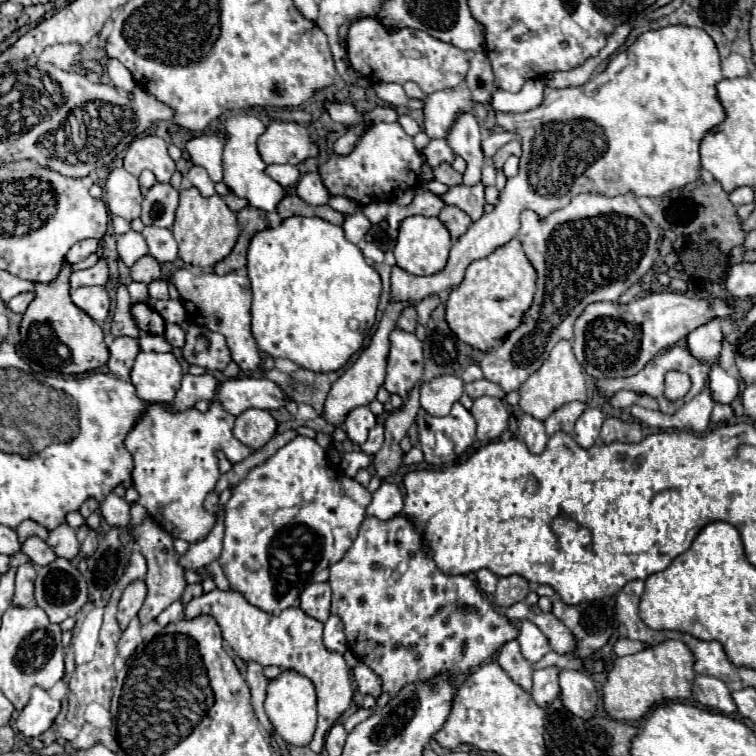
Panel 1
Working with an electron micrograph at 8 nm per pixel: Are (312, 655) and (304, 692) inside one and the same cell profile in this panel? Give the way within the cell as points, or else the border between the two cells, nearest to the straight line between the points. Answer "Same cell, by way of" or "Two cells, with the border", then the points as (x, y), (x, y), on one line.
Two cells, with the border (283, 671), (292, 670), (296, 674), (306, 676), (315, 686), (317, 694), (317, 728), (312, 742), (308, 746)

